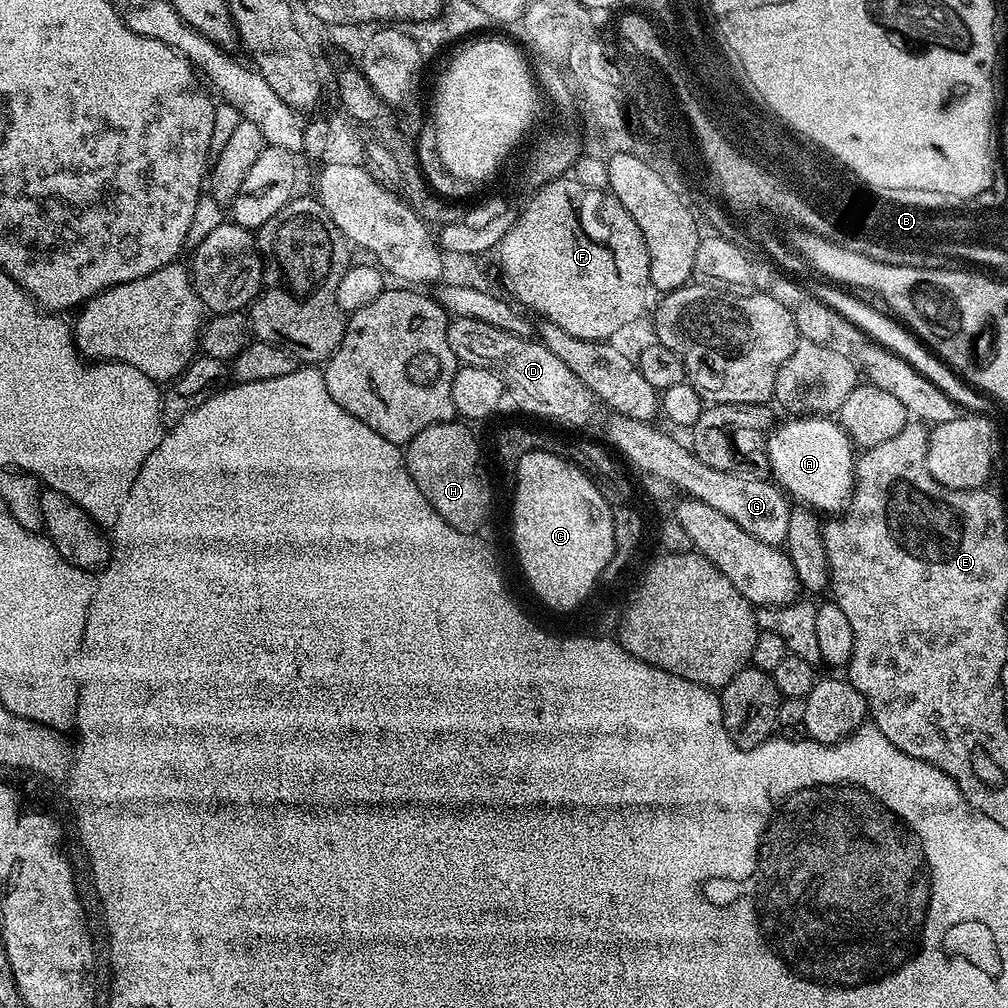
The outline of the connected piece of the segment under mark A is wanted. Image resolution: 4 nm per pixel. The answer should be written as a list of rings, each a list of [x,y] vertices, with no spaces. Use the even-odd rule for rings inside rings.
[[[792,418],[769,437],[768,463],[771,475],[776,475],[775,483],[789,497],[794,496],[813,510],[830,512],[849,503],[854,483],[854,448],[835,419]]]

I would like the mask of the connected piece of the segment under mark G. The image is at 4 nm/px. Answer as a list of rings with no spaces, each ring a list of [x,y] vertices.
[[[609,411],[607,415],[604,420],[605,438],[637,468],[637,473],[650,471],[666,476],[685,497],[714,506],[714,510],[726,514],[730,522],[738,522],[742,530],[759,541],[776,547],[787,541],[791,507],[785,493],[775,483],[759,476],[714,470],[714,466],[706,466],[706,462],[699,460],[685,445],[683,448],[674,437],[659,432],[655,423],[635,420],[621,412]]]

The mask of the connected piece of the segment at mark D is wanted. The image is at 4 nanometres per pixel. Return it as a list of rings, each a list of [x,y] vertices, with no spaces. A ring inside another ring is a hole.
[[[461,319],[459,323],[460,337],[455,337],[452,346],[457,361],[492,369],[511,391],[513,388],[518,395],[533,400],[544,416],[553,416],[564,424],[580,424],[587,418],[588,407],[594,404],[588,387],[570,366],[550,354],[539,339],[515,336],[513,332],[498,330],[498,326],[490,326],[481,320]]]

